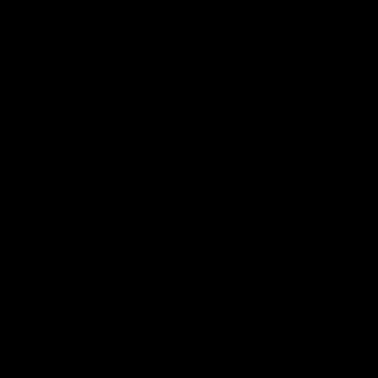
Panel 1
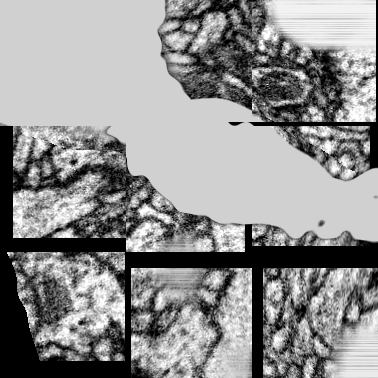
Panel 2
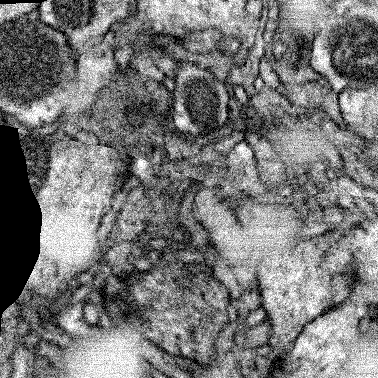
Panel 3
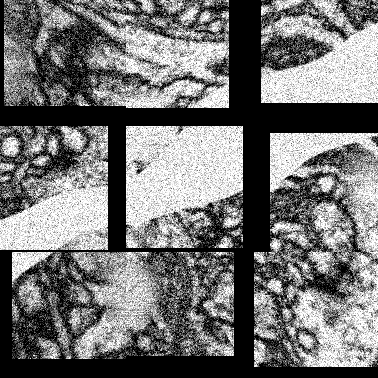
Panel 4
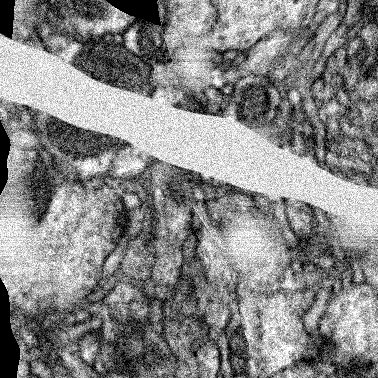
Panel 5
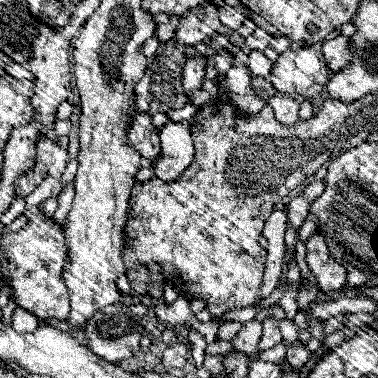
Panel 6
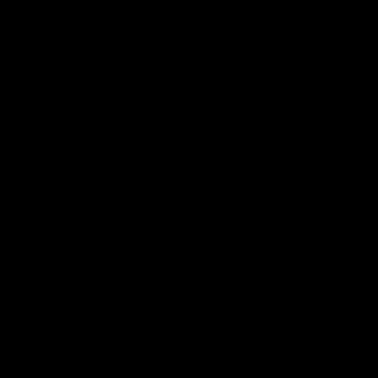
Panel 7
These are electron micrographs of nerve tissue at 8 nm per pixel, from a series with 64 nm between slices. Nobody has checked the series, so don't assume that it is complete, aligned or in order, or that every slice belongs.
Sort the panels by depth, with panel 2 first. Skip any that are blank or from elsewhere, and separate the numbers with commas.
2, 3, 5, 4, 6

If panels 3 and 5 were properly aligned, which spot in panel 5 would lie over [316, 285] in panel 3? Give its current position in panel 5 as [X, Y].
[285, 340]

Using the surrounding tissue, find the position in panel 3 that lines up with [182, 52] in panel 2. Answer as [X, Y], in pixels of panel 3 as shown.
[148, 202]

